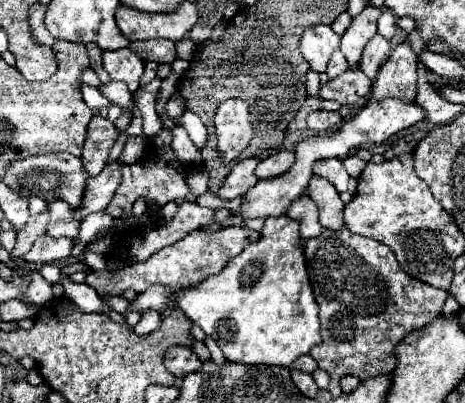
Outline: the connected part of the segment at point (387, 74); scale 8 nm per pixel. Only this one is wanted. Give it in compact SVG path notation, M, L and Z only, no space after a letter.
M399 43L389 59L381 65L369 101L383 101L387 97L415 101L415 87L417 55L405 43Z

